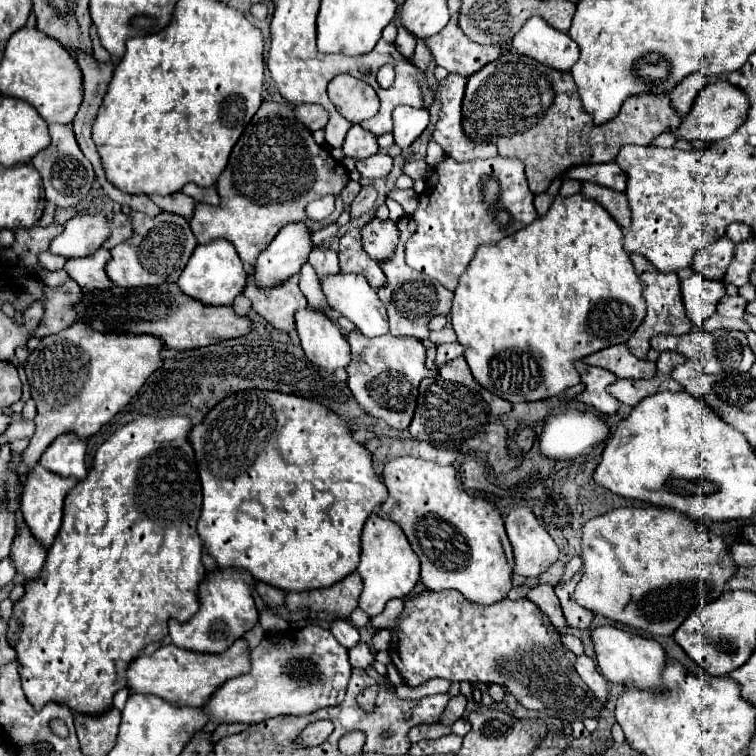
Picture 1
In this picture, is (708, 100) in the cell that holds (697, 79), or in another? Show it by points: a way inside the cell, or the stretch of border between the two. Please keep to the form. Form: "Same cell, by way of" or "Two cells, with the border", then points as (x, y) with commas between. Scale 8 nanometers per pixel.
Two cells, with the border (682, 118), (690, 113), (702, 88), (705, 88), (710, 80)

